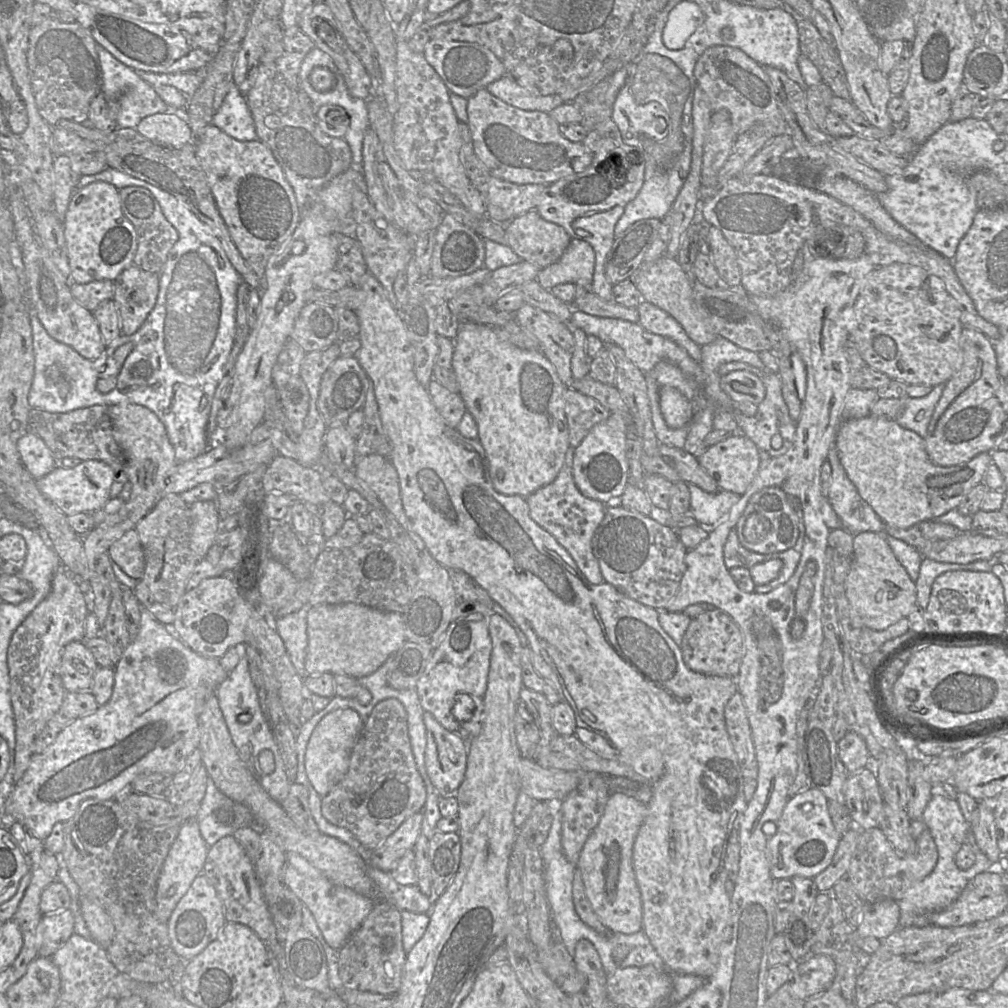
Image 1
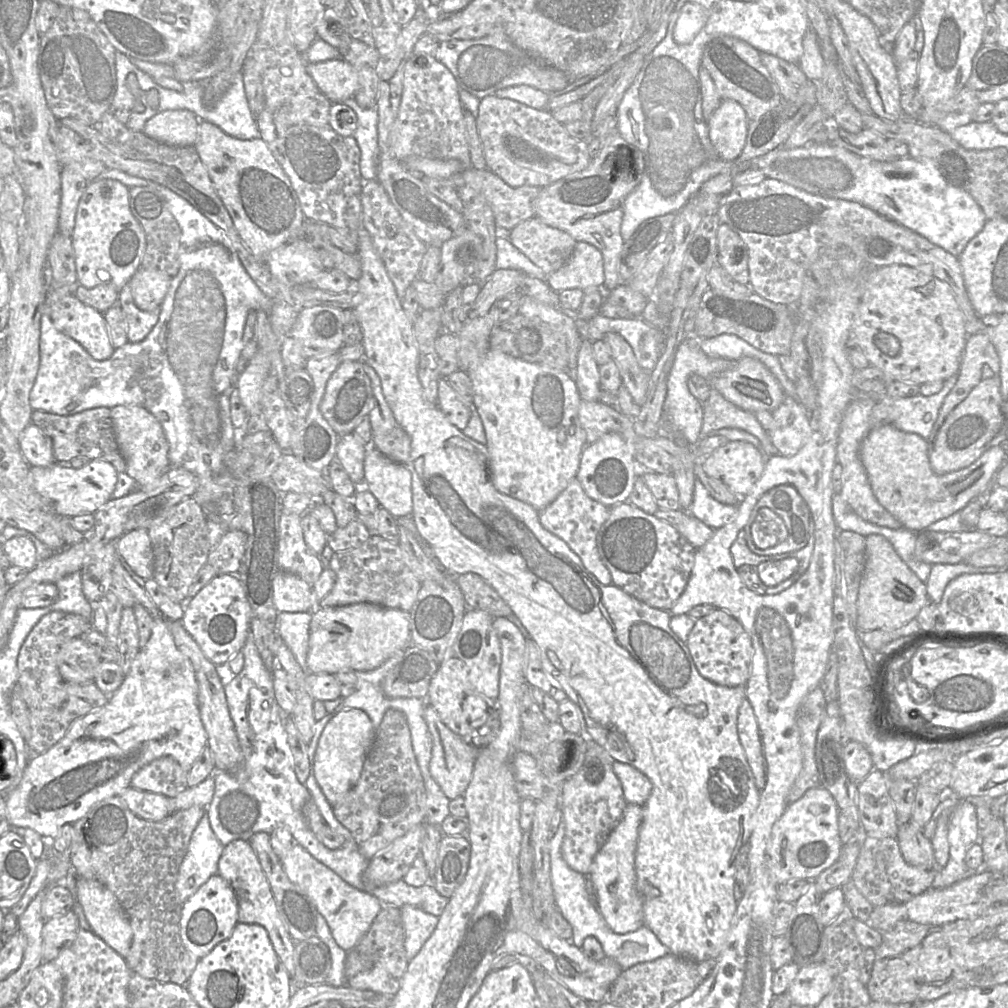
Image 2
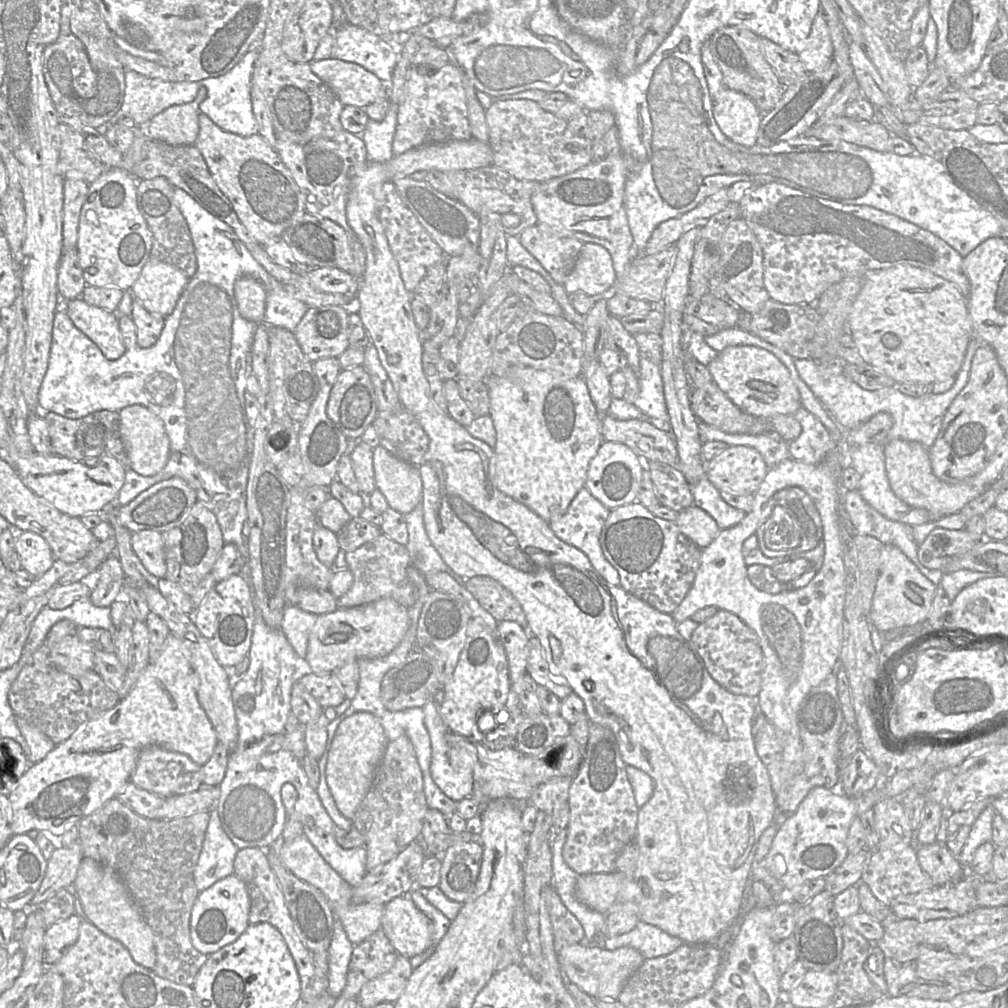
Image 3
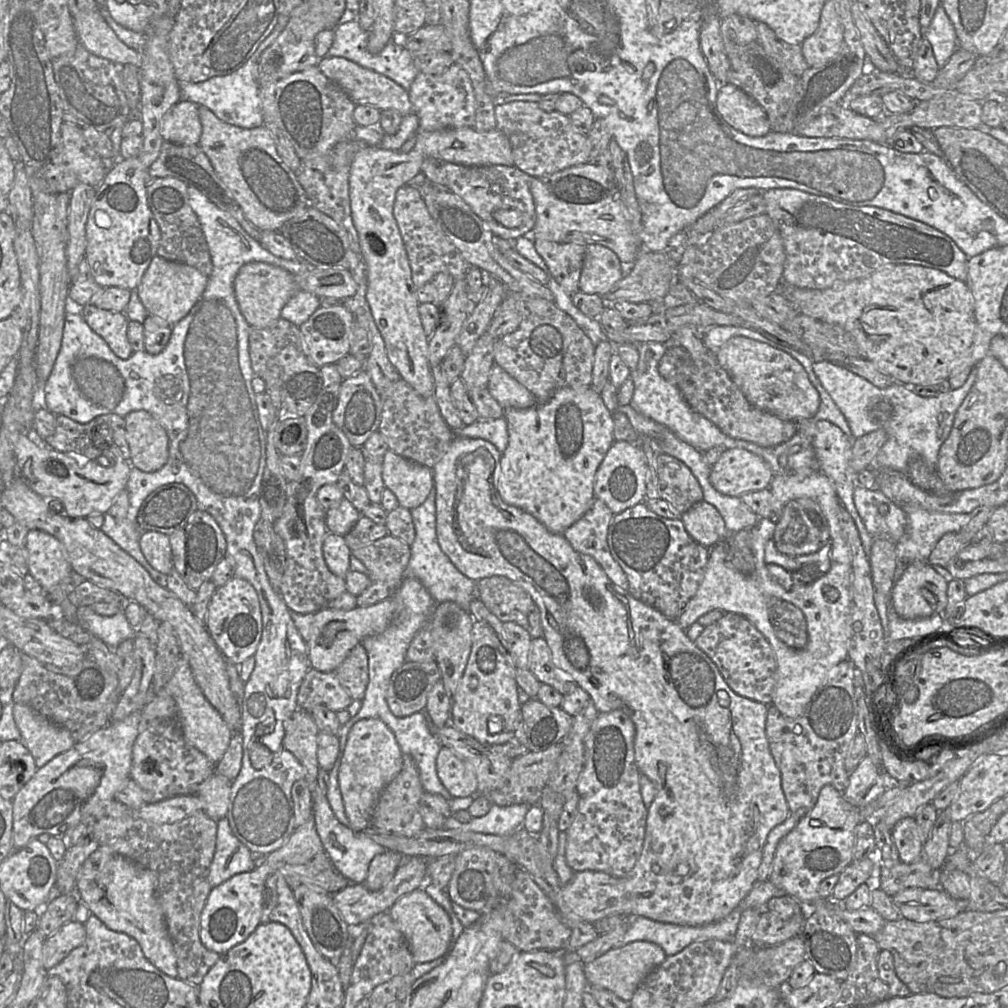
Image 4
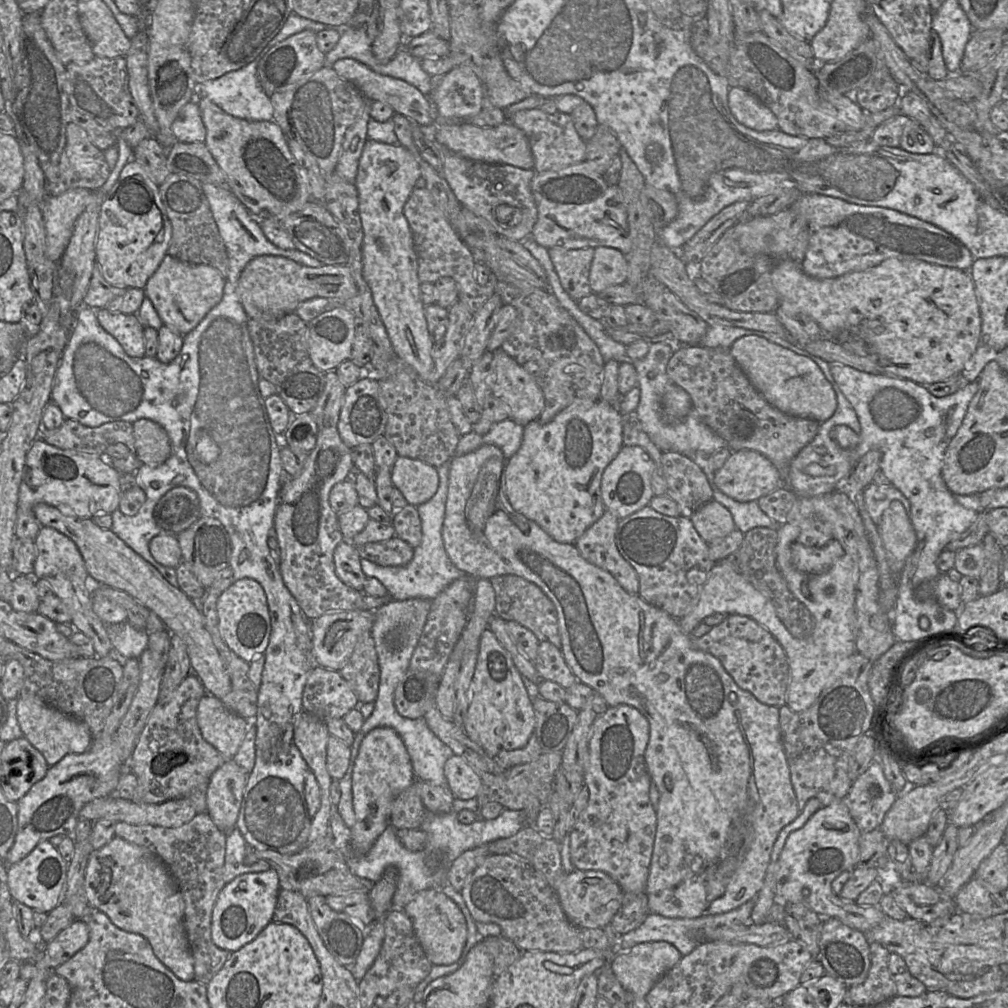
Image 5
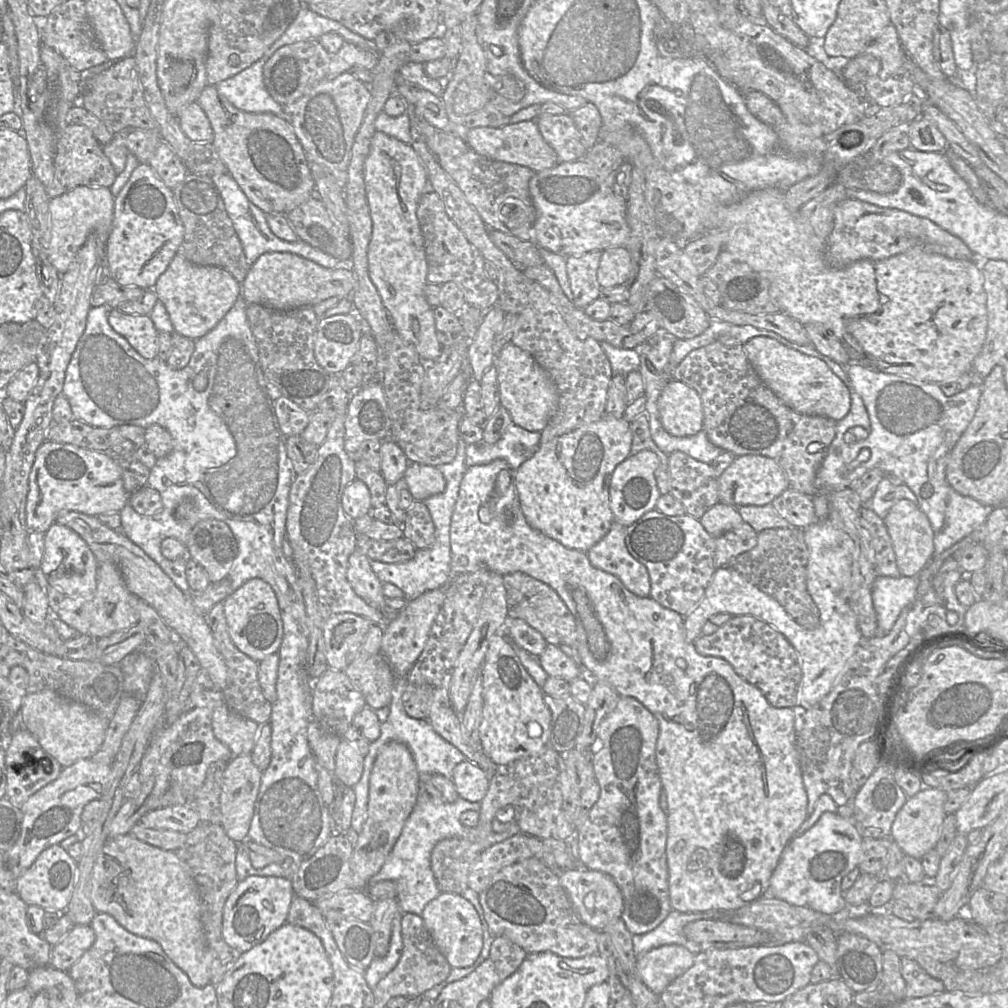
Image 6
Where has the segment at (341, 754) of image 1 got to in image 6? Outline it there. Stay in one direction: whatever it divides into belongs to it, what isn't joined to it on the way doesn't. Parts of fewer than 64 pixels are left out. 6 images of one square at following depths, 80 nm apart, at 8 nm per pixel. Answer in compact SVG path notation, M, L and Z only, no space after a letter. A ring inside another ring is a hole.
M390 741L386 743L377 755L369 777L367 820L362 831L357 834L351 857L354 884L352 889L364 890L370 883L370 879L382 869L401 835L406 821L417 804L419 792L420 774L409 748L400 741Z

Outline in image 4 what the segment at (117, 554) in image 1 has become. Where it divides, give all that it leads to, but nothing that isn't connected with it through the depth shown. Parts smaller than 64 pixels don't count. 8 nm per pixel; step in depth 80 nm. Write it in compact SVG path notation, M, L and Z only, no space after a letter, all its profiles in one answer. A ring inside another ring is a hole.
M144 531L139 540L140 548L148 563L157 571L168 574L173 568L169 535Z

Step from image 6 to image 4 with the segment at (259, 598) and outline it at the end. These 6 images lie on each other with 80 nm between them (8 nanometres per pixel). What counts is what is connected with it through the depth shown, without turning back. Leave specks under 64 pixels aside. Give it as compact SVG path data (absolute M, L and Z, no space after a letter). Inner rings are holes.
M236 576L216 588L203 623L226 661L239 666L253 657L262 636L262 614L255 588Z

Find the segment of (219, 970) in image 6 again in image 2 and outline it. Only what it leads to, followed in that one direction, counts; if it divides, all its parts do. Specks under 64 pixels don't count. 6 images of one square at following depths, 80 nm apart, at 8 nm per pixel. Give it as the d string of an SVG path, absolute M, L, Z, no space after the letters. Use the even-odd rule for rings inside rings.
M114 796L97 802L94 804L89 811L79 820L72 823L73 833L70 847L68 849L68 857L71 863L72 870L77 877L96 880L107 887L117 898L119 904L121 905L123 911L127 915L131 928L132 928L132 942L128 955L125 957L125 961L128 967L139 974L140 976L158 980L164 983L174 983L178 985L186 985L193 971L195 970L197 963L200 958L196 957L190 953L182 943L180 932L179 932L179 922L181 916L182 905L179 901L175 890L175 883L178 876L179 867L184 859L187 852L188 845L199 821L205 816L205 808L199 806L193 806L185 810L178 810L172 813L170 816L159 822L152 822L141 819L134 813L130 811L125 802L119 797Z

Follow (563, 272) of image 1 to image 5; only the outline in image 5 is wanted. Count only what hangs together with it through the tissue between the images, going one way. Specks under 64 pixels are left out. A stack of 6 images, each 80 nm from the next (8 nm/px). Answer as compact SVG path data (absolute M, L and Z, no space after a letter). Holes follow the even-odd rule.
M604 246L594 248L589 272L589 284L593 293L598 294L626 282L628 273L627 257L621 251Z

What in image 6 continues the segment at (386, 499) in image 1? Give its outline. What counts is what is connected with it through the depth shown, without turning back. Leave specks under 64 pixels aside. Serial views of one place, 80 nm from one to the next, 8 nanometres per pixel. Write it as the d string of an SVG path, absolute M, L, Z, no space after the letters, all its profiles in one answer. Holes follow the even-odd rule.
M410 462L404 477L403 487L406 487L416 501L442 492L445 489L445 479L436 466Z

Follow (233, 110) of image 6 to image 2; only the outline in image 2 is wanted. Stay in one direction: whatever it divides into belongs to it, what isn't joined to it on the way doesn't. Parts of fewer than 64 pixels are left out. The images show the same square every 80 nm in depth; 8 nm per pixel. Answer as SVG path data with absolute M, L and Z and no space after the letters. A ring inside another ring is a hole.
M205 120L199 121L194 146L244 245L267 262L268 253L291 241L306 219L283 168L260 137L240 140Z

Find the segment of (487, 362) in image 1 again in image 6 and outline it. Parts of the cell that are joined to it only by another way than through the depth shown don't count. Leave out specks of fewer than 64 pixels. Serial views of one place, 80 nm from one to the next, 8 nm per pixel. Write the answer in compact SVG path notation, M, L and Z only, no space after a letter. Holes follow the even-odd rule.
M608 415L548 443L540 444L537 451L513 471L516 493L526 521L531 527L565 547L587 553L608 533L616 521L610 508L608 479L615 468L630 455L631 445L629 422L624 418L618 419Z

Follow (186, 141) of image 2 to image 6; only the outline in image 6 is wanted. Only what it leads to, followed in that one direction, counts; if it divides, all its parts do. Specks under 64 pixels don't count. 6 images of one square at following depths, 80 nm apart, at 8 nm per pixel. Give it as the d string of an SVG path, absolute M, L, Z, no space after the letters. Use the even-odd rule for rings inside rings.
M196 101L186 105L177 115L180 128L188 139L193 143L211 143L211 124Z

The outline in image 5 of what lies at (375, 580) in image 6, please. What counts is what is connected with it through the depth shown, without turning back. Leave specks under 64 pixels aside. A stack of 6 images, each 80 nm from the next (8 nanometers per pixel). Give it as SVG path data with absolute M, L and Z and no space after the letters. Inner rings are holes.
M343 539L333 552L336 575L354 590L362 592L366 575L361 569L360 559L361 557L350 540Z

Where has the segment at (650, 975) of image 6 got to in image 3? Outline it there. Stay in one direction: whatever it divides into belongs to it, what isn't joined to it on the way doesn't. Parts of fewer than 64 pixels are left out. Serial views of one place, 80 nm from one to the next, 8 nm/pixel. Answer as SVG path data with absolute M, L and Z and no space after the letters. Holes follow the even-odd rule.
M586 943L558 944L556 953L564 973L565 984L570 982L576 985L594 1000L618 1000L625 982L645 961L642 954L631 947L607 950Z

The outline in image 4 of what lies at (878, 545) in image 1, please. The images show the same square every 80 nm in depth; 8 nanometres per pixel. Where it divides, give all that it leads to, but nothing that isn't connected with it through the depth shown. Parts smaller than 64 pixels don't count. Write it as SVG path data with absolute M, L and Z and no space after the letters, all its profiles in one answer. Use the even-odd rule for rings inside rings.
M928 562L906 565L894 583L891 605L904 619L941 614L947 605L948 581Z

